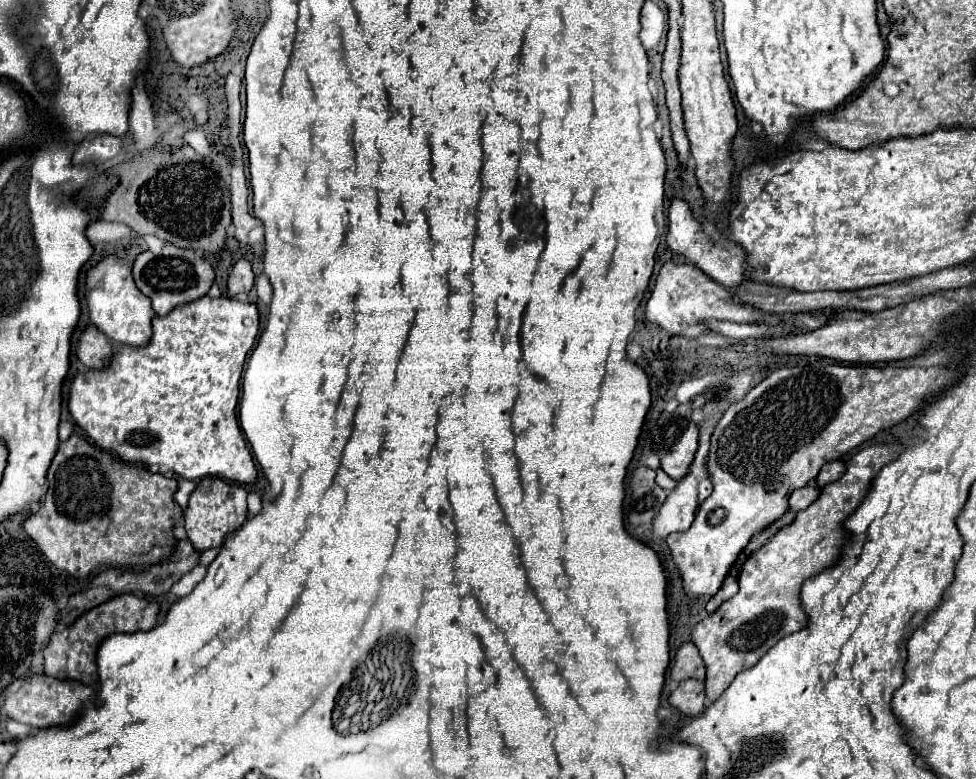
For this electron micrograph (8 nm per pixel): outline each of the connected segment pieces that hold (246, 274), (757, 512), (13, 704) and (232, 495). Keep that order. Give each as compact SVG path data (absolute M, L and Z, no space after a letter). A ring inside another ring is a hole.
M240 258L240 260L234 264L234 268L232 268L230 276L228 276L228 296L234 298L234 296L240 294L240 292L250 292L252 284L254 284L252 264L250 264L250 260Z
M824 364L820 368L780 368L754 386L742 400L734 402L724 412L712 434L712 448L708 454L708 472L714 484L712 494L698 508L690 528L684 534L670 534L666 540L676 568L680 570L686 594L692 598L714 596L752 536L760 534L788 510L788 498L796 488L802 488L816 478L826 462L844 456L876 432L912 416L928 398L936 398L938 392L948 390L956 378L958 372L946 366L874 368Z
M34 674L26 682L22 682L20 688L16 688L16 690L8 688L4 692L2 712L6 712L8 718L22 722L22 724L30 724L34 728L60 726L60 724L68 724L70 720L74 720L82 702L92 694L94 694L94 690L86 684L82 686L80 682L58 680L58 678L52 678L52 676L46 676L46 674Z
M206 476L198 482L198 486L190 494L188 506L184 510L184 522L186 522L184 528L186 528L186 534L196 550L202 552L212 546L220 546L228 532L232 532L244 524L244 520L248 518L246 496L248 496L248 492L244 488L230 486L222 478Z

